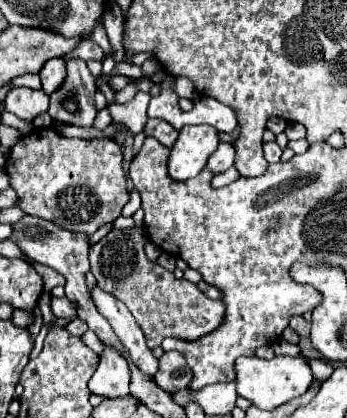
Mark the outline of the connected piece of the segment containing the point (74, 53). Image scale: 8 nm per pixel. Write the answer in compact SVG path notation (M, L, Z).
M84 39L84 43L78 43L70 53L62 55L62 59L64 61L70 61L70 59L82 59L82 61L98 59L98 61L104 61L104 55L102 55L102 49L92 39Z

